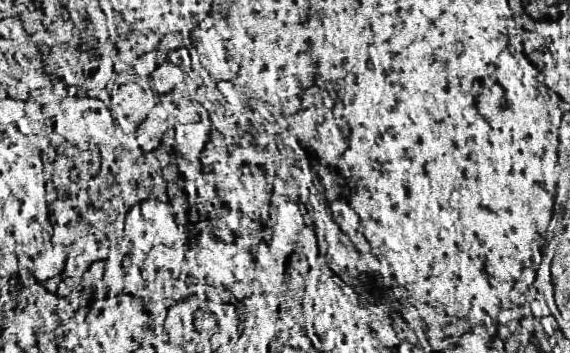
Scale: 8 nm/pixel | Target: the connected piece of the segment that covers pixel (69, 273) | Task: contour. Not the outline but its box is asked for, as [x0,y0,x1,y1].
[43,233,97,291]

